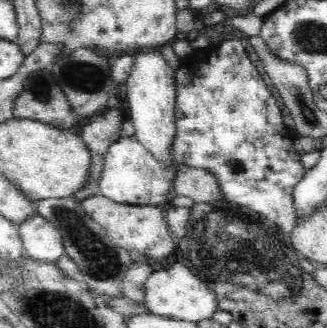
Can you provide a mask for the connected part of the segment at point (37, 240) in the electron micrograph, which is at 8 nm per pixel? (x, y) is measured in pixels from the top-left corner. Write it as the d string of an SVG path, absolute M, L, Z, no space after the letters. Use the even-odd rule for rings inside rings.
M37 211L27 216L19 227L25 253L31 259L54 264L65 254L60 231Z

